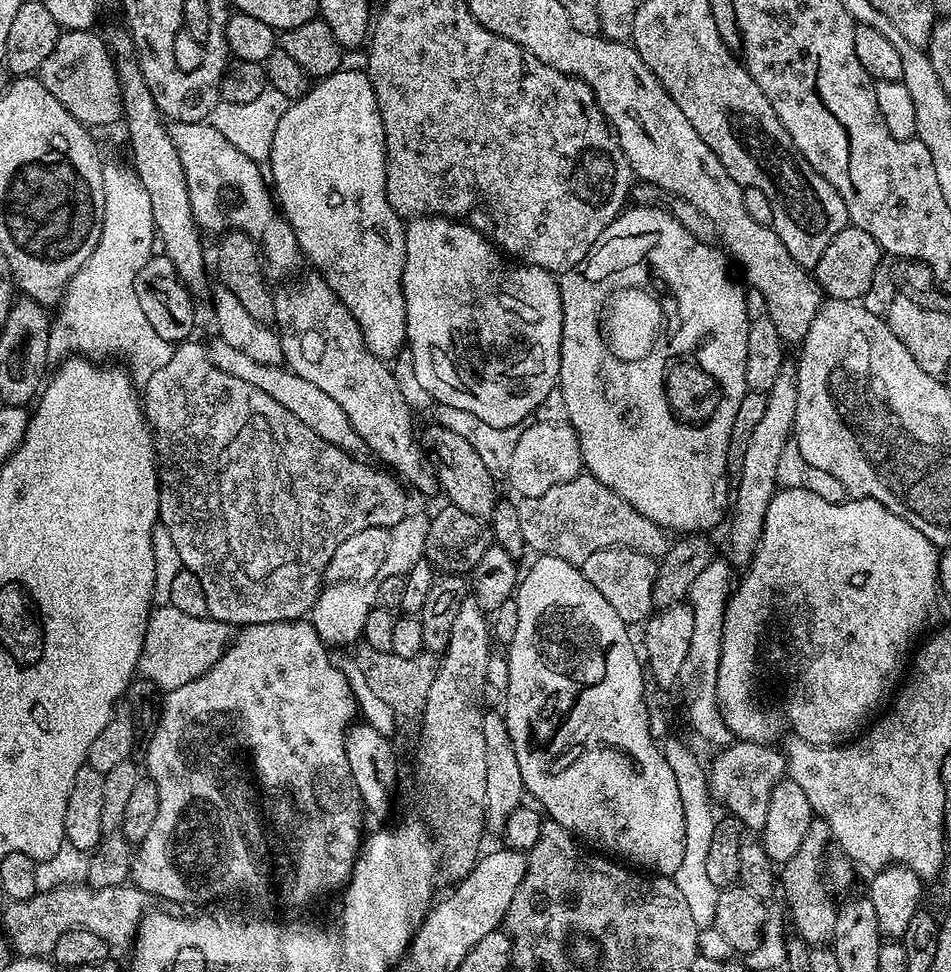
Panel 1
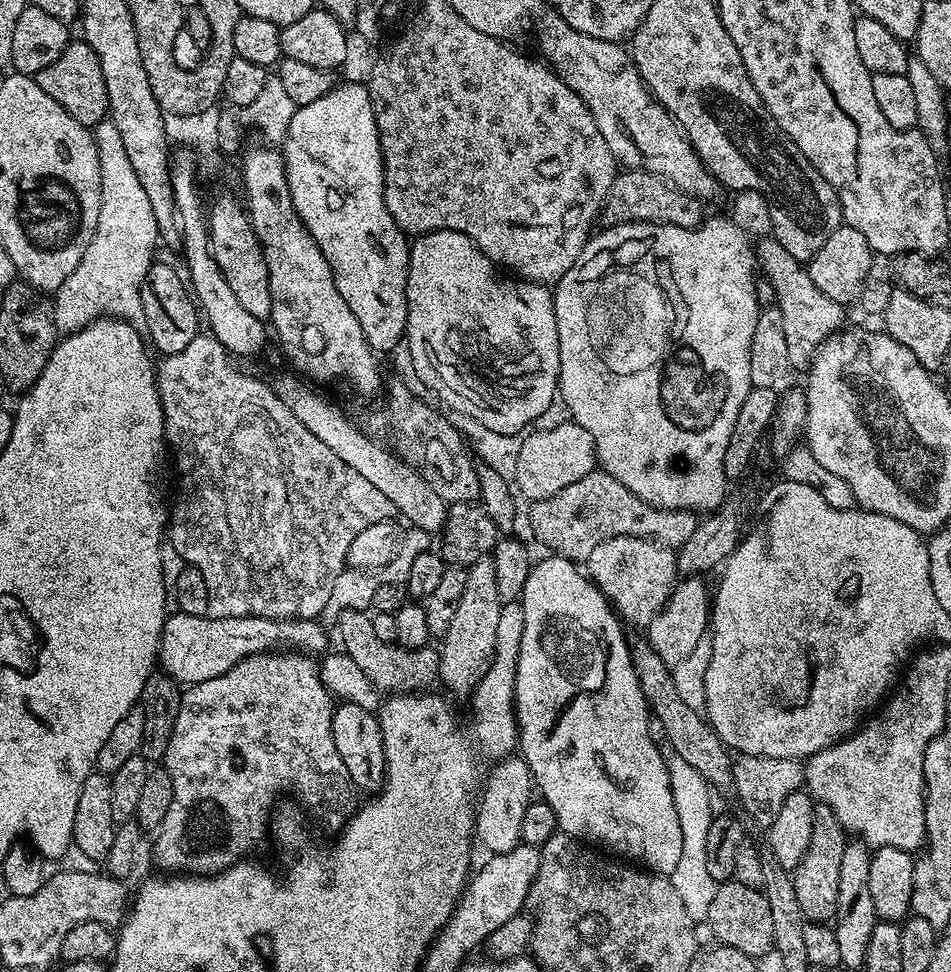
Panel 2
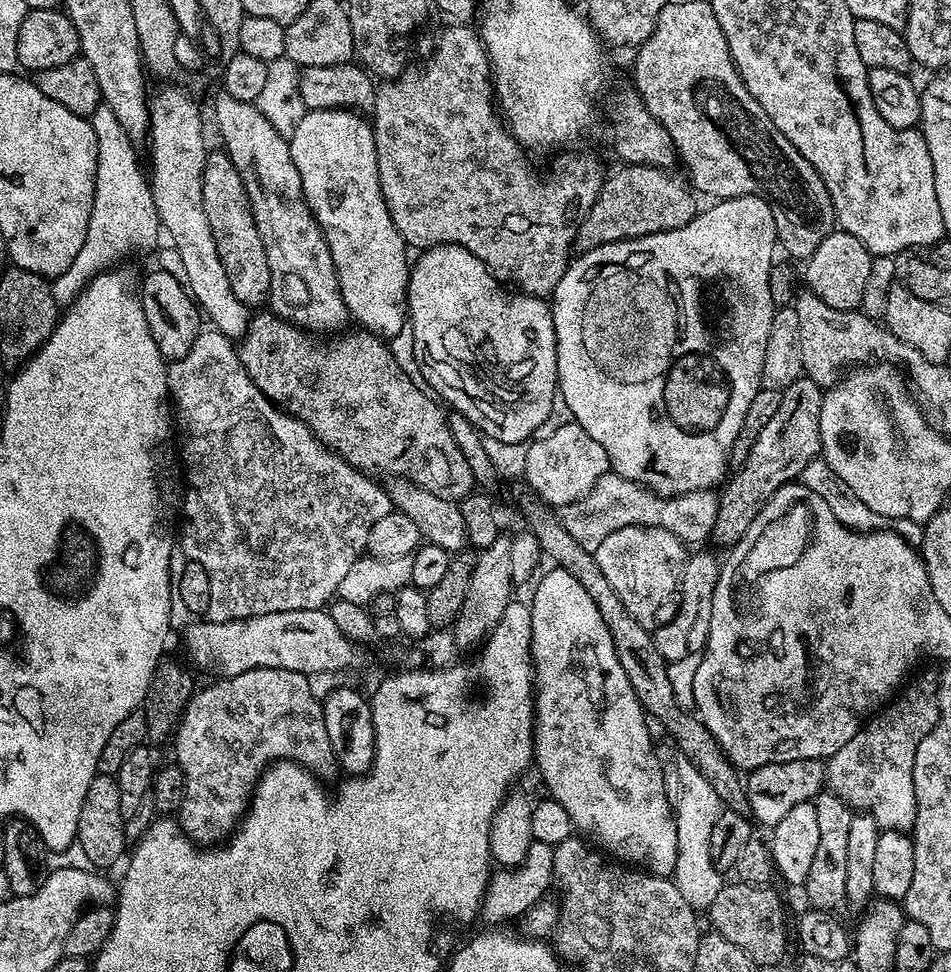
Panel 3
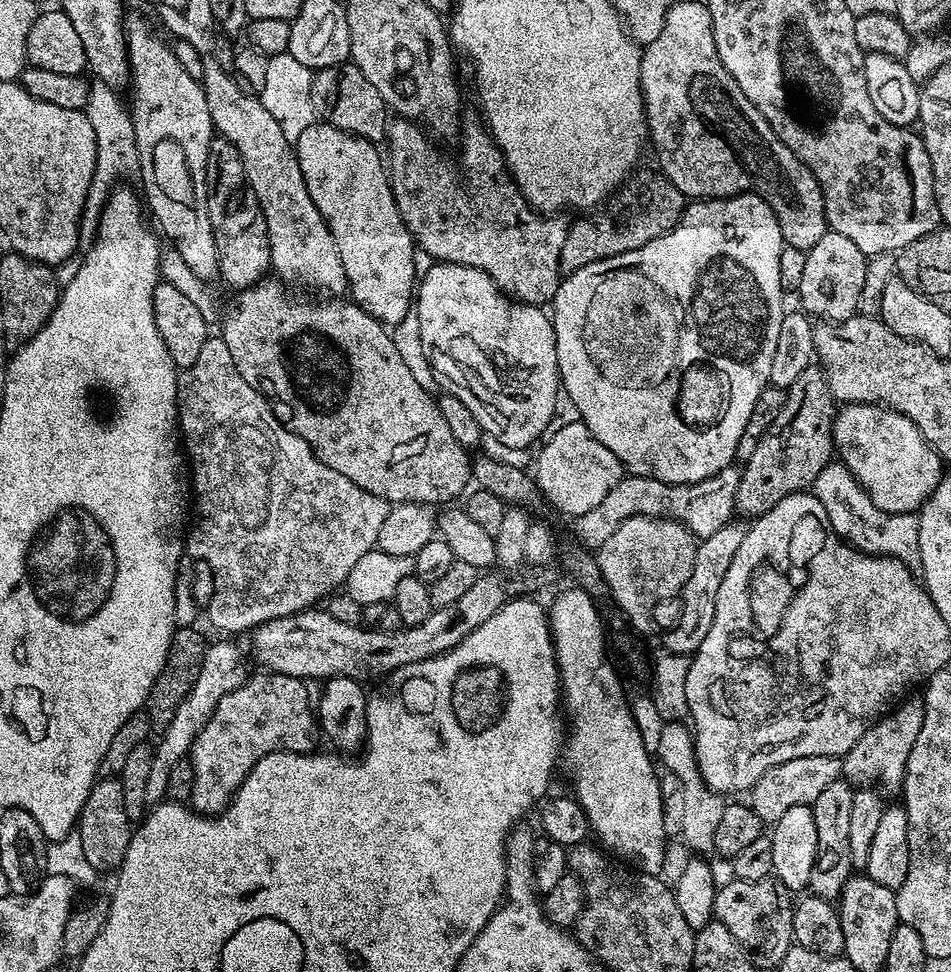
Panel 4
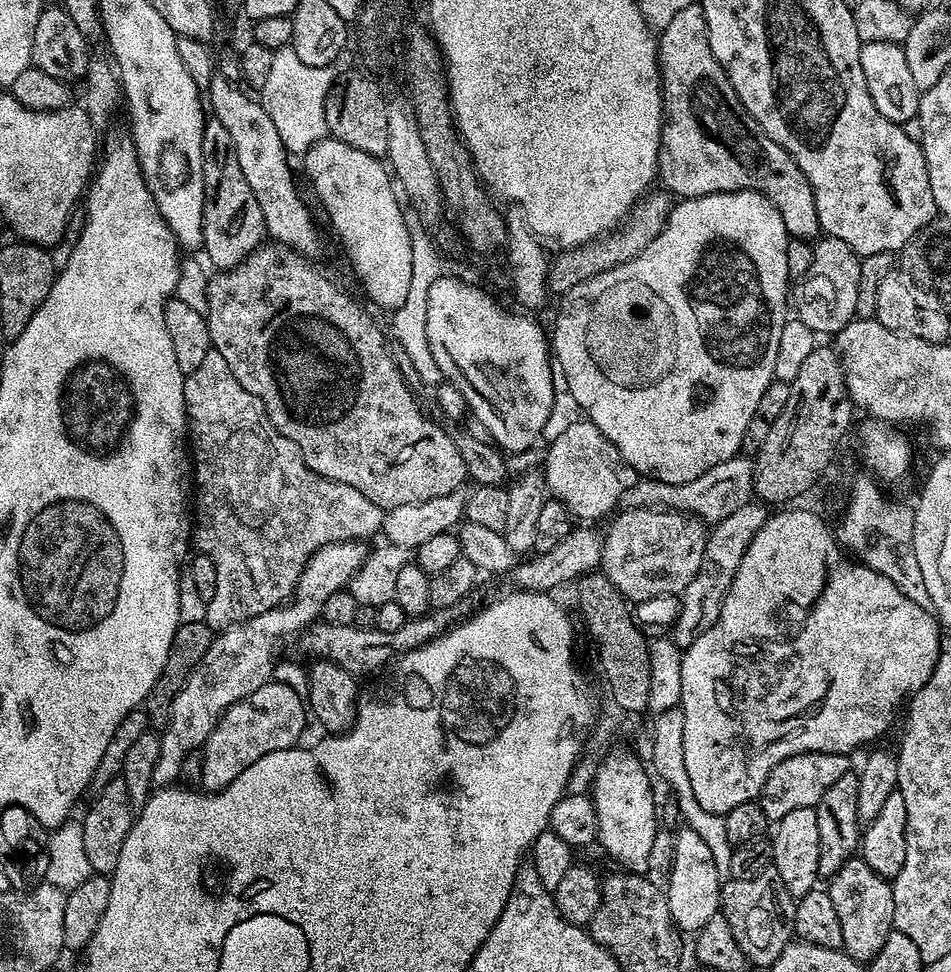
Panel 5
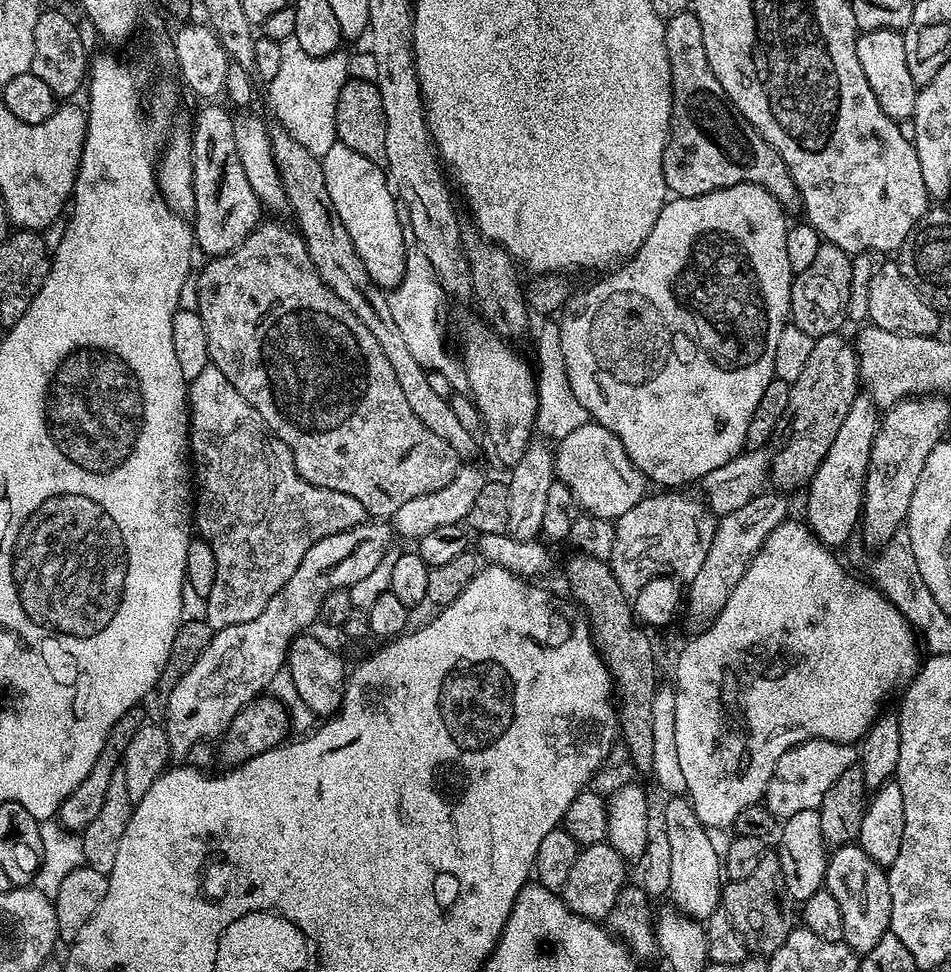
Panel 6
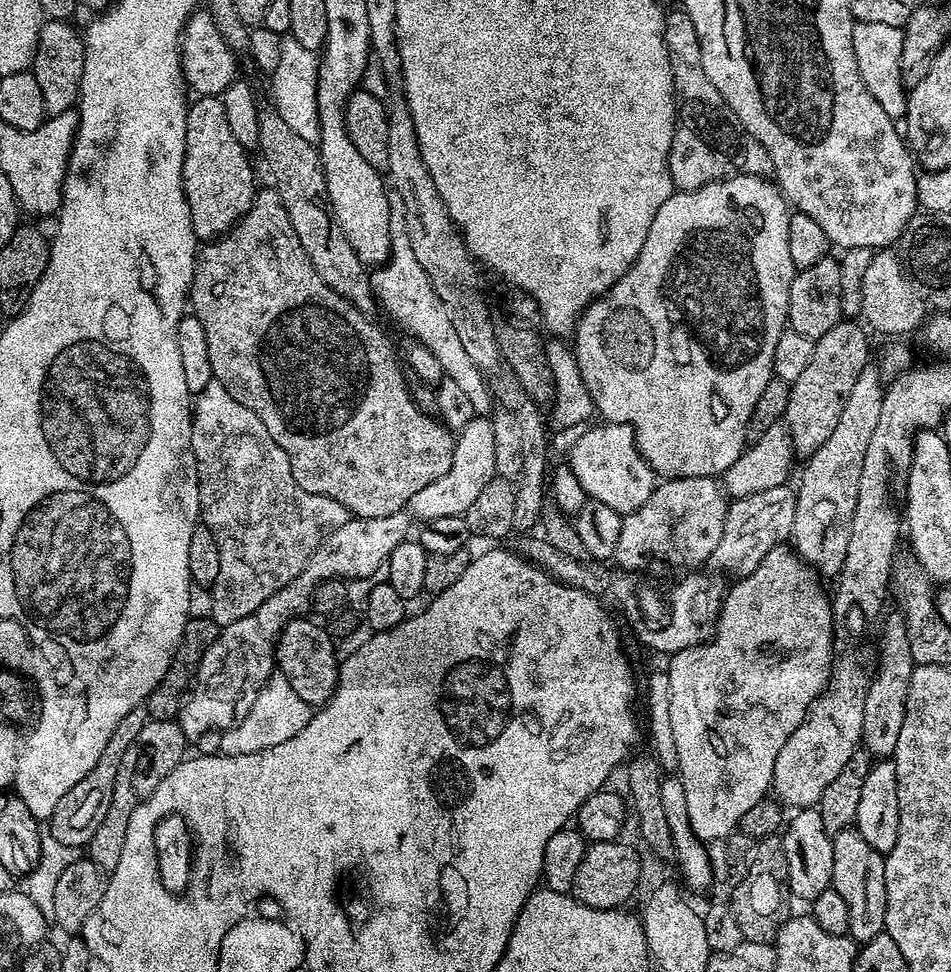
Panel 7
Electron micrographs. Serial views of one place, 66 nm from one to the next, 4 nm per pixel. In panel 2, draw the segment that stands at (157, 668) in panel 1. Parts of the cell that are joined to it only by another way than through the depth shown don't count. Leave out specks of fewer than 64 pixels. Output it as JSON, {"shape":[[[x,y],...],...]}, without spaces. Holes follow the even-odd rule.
{"shape":[[[176,610],[165,619],[164,628],[160,631],[158,664],[164,675],[172,677],[181,686],[210,682],[210,678],[226,674],[226,670],[238,666],[238,662],[247,656],[270,652],[281,646],[305,654],[317,654],[328,644],[328,636],[320,623],[319,619],[275,620],[261,616],[214,618]]]}

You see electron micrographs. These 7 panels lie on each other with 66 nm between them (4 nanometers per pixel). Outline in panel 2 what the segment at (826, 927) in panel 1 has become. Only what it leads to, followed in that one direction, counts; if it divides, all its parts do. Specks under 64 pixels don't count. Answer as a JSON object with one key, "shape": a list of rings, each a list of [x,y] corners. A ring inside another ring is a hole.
{"shape":[[[817,803],[812,810],[814,830],[810,834],[810,846],[802,862],[791,873],[798,905],[802,908],[805,921],[826,924],[836,918],[838,910],[839,867],[842,861],[846,833],[830,806]]]}

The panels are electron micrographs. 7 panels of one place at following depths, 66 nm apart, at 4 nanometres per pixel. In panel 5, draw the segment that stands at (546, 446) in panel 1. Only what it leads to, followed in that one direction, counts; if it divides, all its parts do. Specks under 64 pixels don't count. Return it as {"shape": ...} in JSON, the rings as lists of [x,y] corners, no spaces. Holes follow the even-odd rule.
{"shape":[[[581,418],[567,427],[546,449],[548,457],[544,460],[542,471],[547,491],[555,499],[561,500],[569,513],[580,522],[596,522],[592,520],[598,520],[604,515],[607,517],[638,479],[638,473],[625,464],[620,451],[587,418]]]}

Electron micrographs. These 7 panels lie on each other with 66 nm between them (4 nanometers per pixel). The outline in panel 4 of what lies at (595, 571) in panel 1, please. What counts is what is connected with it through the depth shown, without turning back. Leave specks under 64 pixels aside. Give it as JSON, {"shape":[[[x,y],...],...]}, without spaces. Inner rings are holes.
{"shape":[[[635,516],[626,518],[606,542],[595,553],[598,566],[602,570],[602,578],[608,587],[608,595],[611,603],[616,603],[621,613],[629,621],[636,624],[644,624],[648,620],[648,615],[659,606],[663,600],[675,601],[683,593],[686,586],[686,578],[694,570],[694,554],[698,541],[690,530],[686,530],[678,522],[669,520],[662,516]]]}

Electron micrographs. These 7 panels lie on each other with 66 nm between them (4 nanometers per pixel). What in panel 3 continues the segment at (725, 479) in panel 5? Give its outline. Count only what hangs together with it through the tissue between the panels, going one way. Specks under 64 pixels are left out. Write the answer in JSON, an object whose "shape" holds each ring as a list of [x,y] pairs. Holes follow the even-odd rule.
{"shape":[[[609,470],[585,496],[578,498],[578,502],[568,504],[563,508],[562,521],[566,530],[570,532],[570,538],[574,538],[574,542],[578,542],[591,553],[595,553],[596,548],[602,546],[602,541],[610,538],[610,534],[614,534],[614,530],[622,530],[626,526],[646,526],[658,530],[670,530],[674,534],[674,538],[678,538],[686,546],[704,546],[707,545],[704,543],[712,540],[714,524],[718,522],[719,506],[720,497],[711,488],[677,496],[660,496],[644,484],[634,482],[630,478],[622,478],[617,472]]]}

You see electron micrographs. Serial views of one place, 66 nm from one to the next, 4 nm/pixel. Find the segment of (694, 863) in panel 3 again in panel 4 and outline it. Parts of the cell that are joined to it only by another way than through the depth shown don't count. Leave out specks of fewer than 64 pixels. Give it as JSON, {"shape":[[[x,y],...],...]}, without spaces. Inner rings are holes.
{"shape":[[[681,721],[665,723],[659,736],[658,744],[654,750],[661,764],[678,780],[679,786],[674,794],[669,793],[666,798],[667,807],[678,816],[680,834],[690,846],[712,848],[713,834],[718,828],[719,819],[724,809],[723,799],[705,786],[704,779],[697,769],[693,733]]]}

